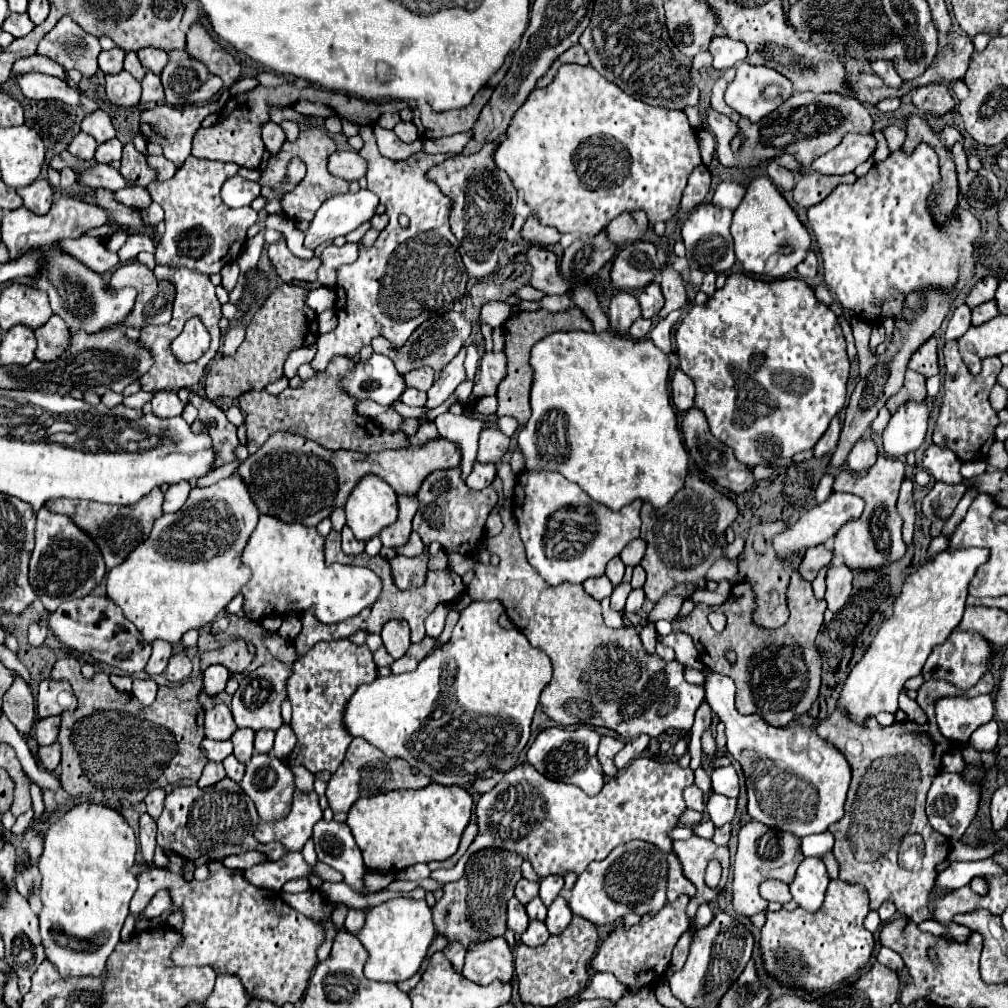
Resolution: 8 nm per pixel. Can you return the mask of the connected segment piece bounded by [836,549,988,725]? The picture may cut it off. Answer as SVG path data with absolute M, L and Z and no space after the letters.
M986 549L942 551L920 569L906 577L902 593L894 603L894 615L882 623L864 657L850 671L836 707L854 723L864 725L870 715L880 711L898 711L898 697L910 677L922 673L922 667L936 643L944 643L958 627L968 597L968 583L976 569L988 559Z

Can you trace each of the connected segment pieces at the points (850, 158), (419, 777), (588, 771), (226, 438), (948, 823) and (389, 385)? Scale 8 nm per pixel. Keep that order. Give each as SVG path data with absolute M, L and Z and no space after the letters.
M844 135L840 145L812 163L812 171L818 171L822 175L852 173L874 153L874 149L876 139L872 135Z
M356 737L346 751L344 763L330 777L326 797L328 797L330 809L334 813L348 813L350 807L362 797L374 797L380 793L396 791L396 789L420 789L430 783L432 783L432 779L428 775L424 775L422 771L414 773L412 765L408 761L404 761L402 757L388 757L378 747L368 743L366 739Z
M548 727L538 733L534 743L528 749L528 763L534 765L538 773L552 781L562 781L562 783L572 783L578 785L584 793L588 795L598 795L604 787L604 773L602 767L596 759L596 749L598 749L598 731L592 727L578 727L576 731L570 729L560 729L560 727Z
M190 391L190 403L198 409L198 419L192 423L194 433L208 433L214 445L214 465L212 469L236 461L236 447L240 445L236 437L236 427L226 419L224 411L216 407L206 397Z
M946 771L938 773L928 791L928 801L926 801L926 815L930 825L942 835L946 835L950 841L958 841L978 813L980 795L982 787L978 783L966 781L960 773L946 773Z
M374 353L366 363L356 363L356 369L342 379L342 387L360 401L372 399L380 405L392 405L404 393L406 381L390 357Z

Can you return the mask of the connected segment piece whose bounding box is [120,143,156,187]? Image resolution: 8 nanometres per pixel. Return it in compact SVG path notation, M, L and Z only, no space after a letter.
M132 143L124 145L120 171L122 171L122 175L126 175L126 179L134 179L134 183L140 187L146 187L148 183L152 183L156 179L156 171L146 163L144 153L136 151L136 147L134 147L134 157L132 157Z

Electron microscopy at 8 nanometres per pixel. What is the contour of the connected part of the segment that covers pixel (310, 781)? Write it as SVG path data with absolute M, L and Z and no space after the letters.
M294 767L292 771L296 775L296 789L298 791L304 791L304 793L314 791L314 775L310 771L306 771L304 767Z

